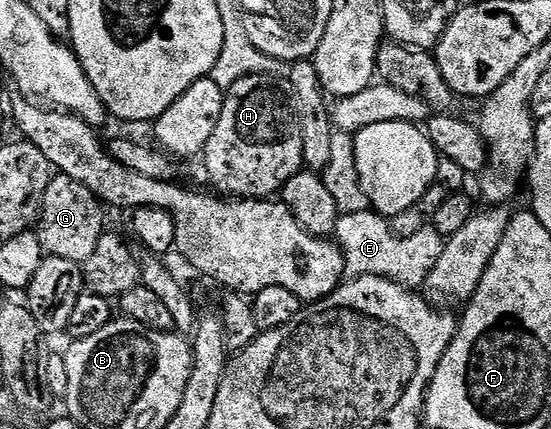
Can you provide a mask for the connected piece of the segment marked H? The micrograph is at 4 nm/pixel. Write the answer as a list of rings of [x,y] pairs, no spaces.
[[[251,73],[238,79],[225,92],[218,127],[214,127],[214,135],[210,135],[210,143],[206,143],[202,154],[208,181],[217,189],[213,189],[217,194],[232,199],[272,199],[293,175],[305,168],[299,111],[295,109],[293,94],[288,93],[280,80],[271,73]]]

